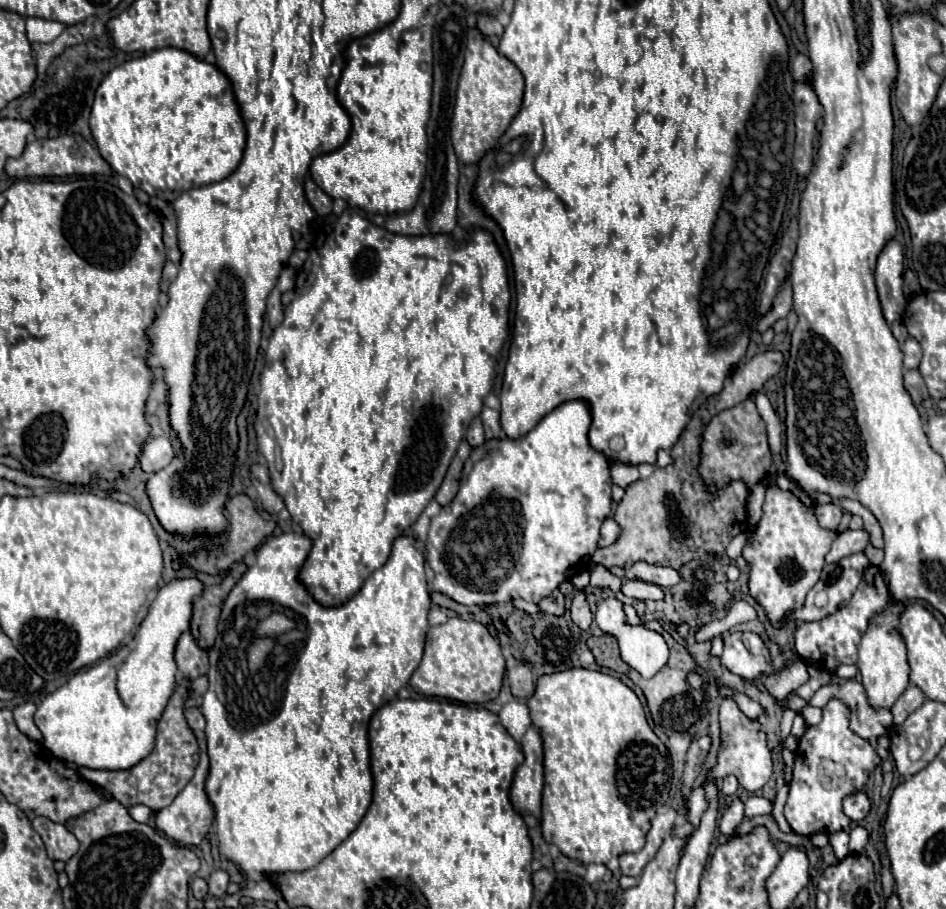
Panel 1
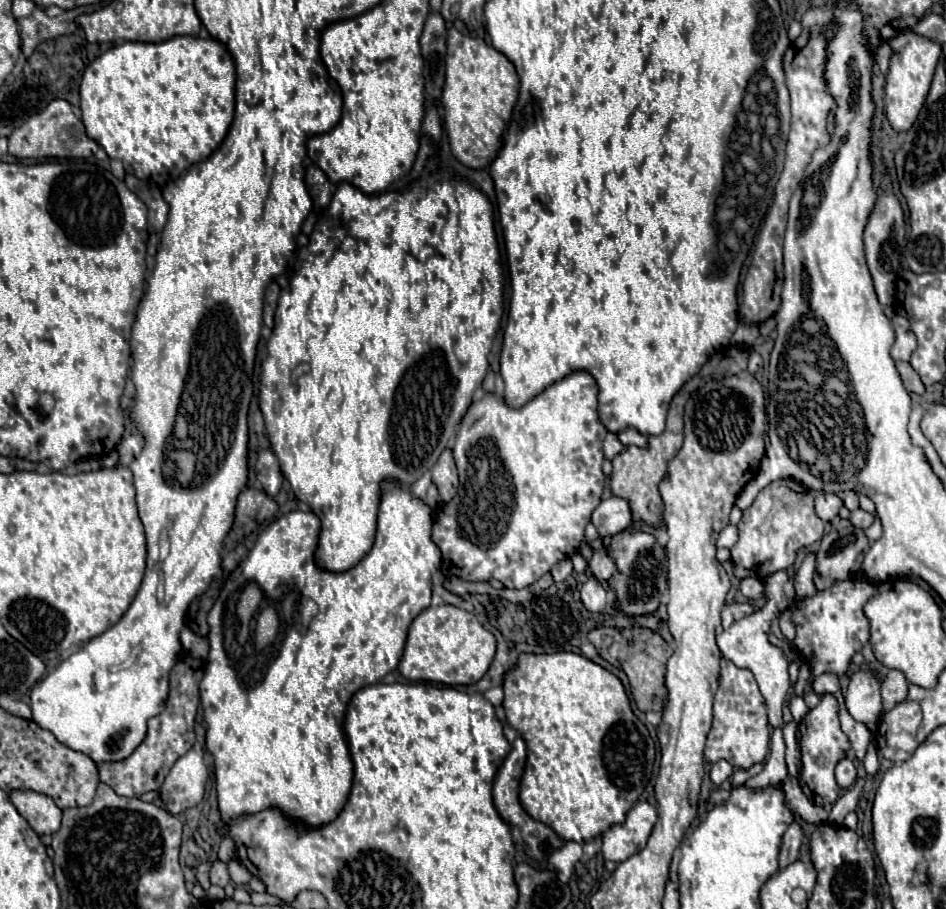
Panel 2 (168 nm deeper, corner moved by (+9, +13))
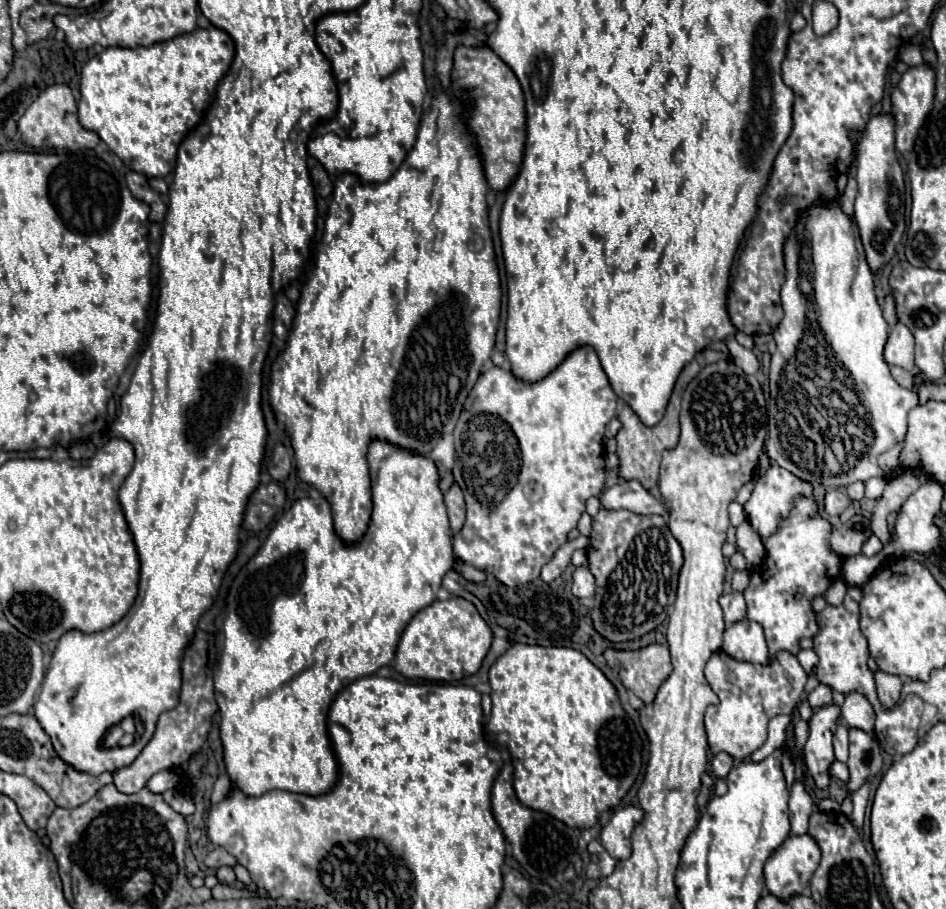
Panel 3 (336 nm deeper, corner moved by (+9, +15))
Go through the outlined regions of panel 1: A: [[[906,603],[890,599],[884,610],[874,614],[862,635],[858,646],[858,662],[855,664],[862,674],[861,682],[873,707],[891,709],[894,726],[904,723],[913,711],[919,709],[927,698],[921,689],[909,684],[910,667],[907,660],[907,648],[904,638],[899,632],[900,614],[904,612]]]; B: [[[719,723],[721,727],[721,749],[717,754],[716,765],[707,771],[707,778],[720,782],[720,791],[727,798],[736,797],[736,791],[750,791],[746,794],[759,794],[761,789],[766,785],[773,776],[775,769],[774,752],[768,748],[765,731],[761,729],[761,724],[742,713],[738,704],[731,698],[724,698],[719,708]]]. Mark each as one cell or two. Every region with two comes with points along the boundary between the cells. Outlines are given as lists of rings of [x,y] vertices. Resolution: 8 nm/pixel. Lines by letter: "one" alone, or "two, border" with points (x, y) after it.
A: two, border (909, 684), (897, 697), (891, 708)
B: two, border (719, 781), (726, 775), (732, 774), (737, 780), (740, 789)

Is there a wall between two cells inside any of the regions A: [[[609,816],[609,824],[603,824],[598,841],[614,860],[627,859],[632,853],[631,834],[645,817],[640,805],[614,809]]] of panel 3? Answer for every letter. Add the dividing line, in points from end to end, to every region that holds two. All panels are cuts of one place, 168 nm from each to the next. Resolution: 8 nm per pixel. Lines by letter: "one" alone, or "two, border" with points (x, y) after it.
A: one

